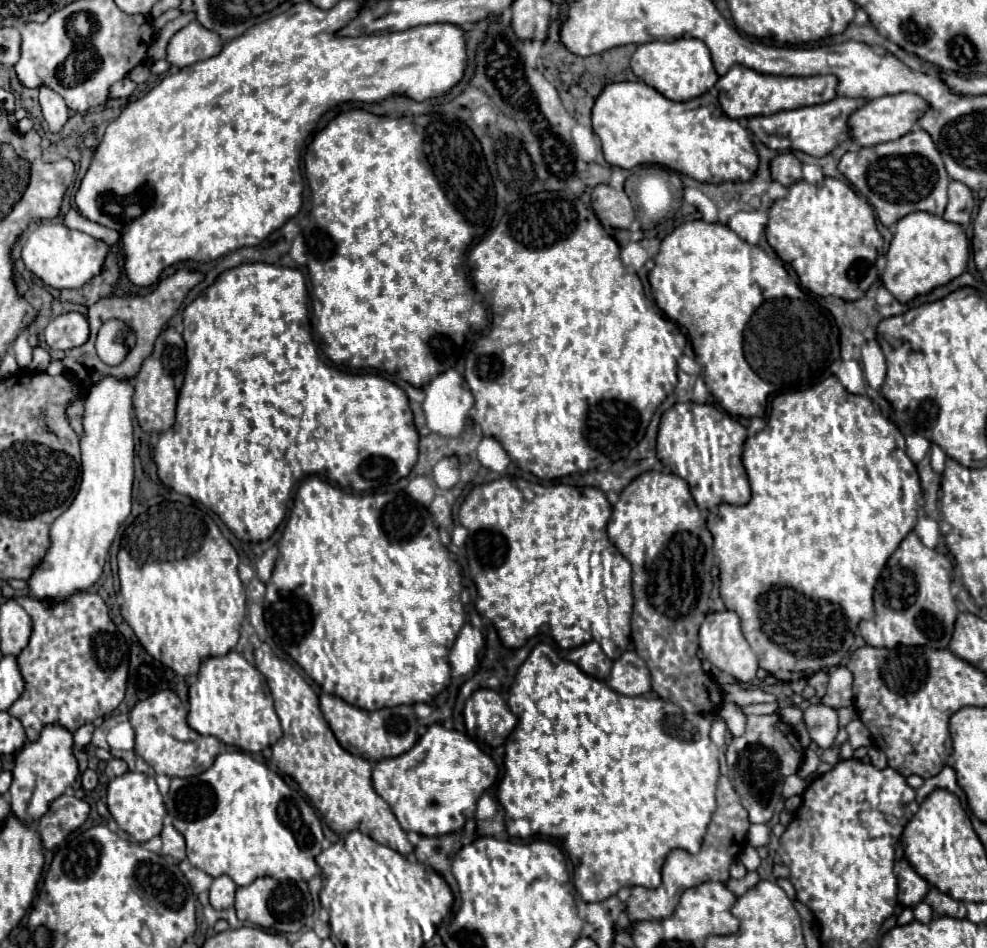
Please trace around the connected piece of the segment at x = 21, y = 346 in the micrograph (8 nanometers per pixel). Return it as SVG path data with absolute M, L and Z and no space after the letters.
M29 329L23 331L23 333L15 339L15 345L13 345L15 359L17 359L17 365L19 365L21 369L25 369L25 367L31 365L31 353L33 353L33 349L31 349L31 345L28 343L28 337Z

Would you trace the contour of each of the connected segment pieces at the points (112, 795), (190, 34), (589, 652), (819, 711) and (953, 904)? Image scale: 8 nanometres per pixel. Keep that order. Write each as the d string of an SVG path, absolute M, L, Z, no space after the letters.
M127 771L121 777L111 779L107 785L107 809L113 815L119 829L129 833L139 843L145 843L151 837L161 833L163 817L165 817L165 805L163 805L163 797L157 789L155 779L147 773Z
M193 21L171 37L167 45L167 59L181 69L197 61L215 57L221 51L221 47L223 47L223 41L221 37L217 37L217 33Z
M589 641L585 645L579 645L577 649L571 649L565 659L575 663L577 667L581 667L581 671L585 671L587 675L591 675L599 681L609 679L609 671L613 665L613 661L603 653L603 649L599 647L597 641Z
M813 703L805 709L805 723L807 723L807 729L809 729L809 737L821 747L821 749L827 749L835 735L837 735L837 729L839 729L839 723L837 723L837 711L829 705L823 705L823 703Z
M935 887L929 889L929 893L927 893L927 897L925 897L925 903L929 903L937 915L947 915L947 917L961 917L961 919L965 919L965 911L963 911L961 903L955 901L955 899L951 899L949 895L941 893L941 891L935 889Z

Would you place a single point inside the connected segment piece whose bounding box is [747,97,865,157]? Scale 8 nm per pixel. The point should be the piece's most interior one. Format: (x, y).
(816, 130)

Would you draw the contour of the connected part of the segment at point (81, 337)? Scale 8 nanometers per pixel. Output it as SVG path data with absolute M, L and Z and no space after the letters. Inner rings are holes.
M77 311L63 313L51 319L51 323L45 329L45 341L51 349L69 351L73 347L83 345L87 339L89 339L87 317Z

